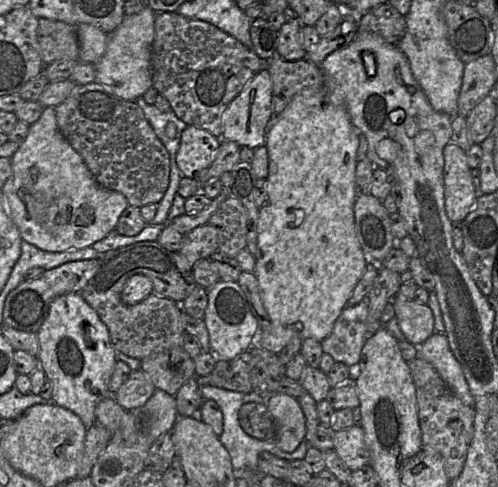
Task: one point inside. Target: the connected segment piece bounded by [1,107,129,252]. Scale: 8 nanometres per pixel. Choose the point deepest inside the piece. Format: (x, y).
(57, 205)

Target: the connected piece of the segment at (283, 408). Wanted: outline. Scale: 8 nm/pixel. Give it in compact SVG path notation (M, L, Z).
M275 392L266 404L276 426L277 446L284 452L295 451L306 434L305 416L298 399Z

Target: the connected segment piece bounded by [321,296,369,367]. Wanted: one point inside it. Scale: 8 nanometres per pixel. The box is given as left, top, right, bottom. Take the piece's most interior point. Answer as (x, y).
(345, 343)

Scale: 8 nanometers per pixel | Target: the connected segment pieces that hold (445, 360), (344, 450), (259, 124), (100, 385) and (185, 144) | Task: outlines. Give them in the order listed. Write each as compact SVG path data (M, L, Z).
M434 332L418 347L418 357L433 365L450 391L465 405L474 407L475 399L469 390L461 365L450 349L445 333Z
M353 425L337 431L334 437L334 450L351 471L370 465L370 452L362 426Z
M267 69L256 74L223 112L222 140L255 149L266 143L266 125L275 116L272 110L272 80Z
M68 293L52 300L37 337L38 365L52 383L52 401L76 414L86 428L91 427L96 421L96 405L106 397L113 396L109 393L108 385L117 362L116 350L106 325L80 293Z
M187 125L182 131L176 163L182 175L197 180L201 171L214 160L220 138L207 130Z

